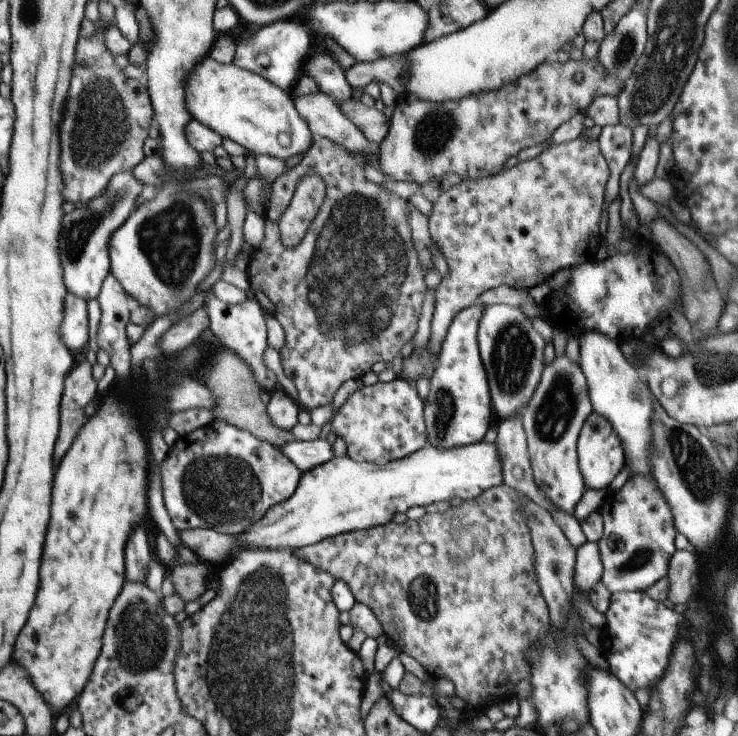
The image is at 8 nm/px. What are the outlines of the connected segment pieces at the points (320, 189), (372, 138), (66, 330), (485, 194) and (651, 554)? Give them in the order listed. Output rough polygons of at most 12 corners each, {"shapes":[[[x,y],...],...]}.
{"shapes":[[[317,174],[297,182],[279,221],[285,247],[306,236],[326,193]],[[351,99],[337,105],[371,143],[390,124],[376,107]],[[67,293],[62,340],[70,352],[87,349],[86,301]],[[598,141],[444,191],[428,347],[502,284],[598,260]],[[653,475],[609,492],[600,582],[645,592],[678,530]]]}

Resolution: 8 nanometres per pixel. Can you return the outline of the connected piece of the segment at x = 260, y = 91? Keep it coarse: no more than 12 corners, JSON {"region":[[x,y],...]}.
{"region":[[209,54],[184,85],[191,118],[253,155],[314,137],[292,93]]}

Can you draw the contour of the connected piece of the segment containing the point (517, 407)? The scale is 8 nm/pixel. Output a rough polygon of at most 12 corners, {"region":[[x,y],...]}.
{"region":[[491,304],[477,343],[496,414],[522,414],[544,338],[518,307]]}

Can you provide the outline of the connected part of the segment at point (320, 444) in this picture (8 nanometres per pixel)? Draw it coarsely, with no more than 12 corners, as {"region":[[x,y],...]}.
{"region":[[327,439],[292,441],[280,450],[302,473],[334,454]]}

